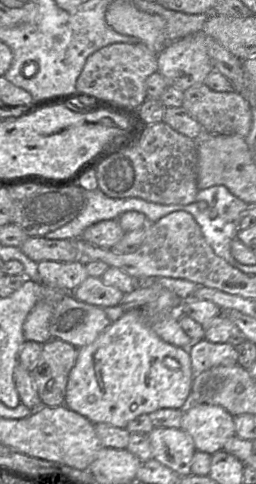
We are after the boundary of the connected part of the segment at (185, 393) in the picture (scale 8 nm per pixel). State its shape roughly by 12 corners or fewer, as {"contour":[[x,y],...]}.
{"contour":[[158,283],[78,348],[64,405],[119,428],[190,403],[188,348],[152,329]]}

